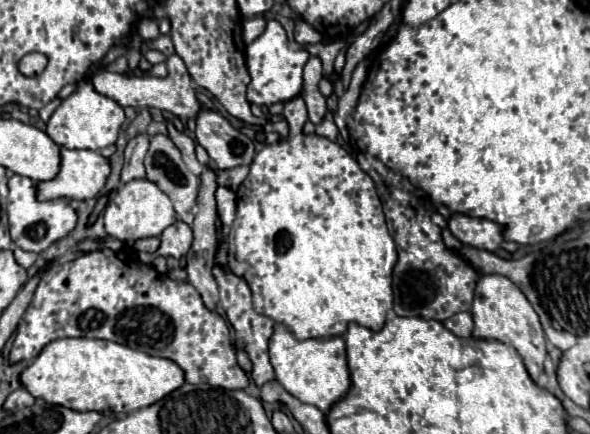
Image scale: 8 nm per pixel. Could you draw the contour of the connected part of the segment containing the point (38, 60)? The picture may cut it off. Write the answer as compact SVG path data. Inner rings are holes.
M27 53L19 61L19 71L27 77L35 77L45 69L45 65L47 65L47 57L43 53Z

